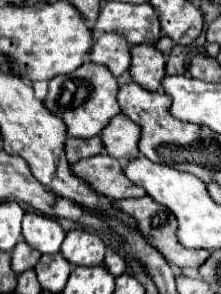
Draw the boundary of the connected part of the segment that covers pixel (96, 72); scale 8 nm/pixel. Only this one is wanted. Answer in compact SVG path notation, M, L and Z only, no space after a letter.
M86 61L72 73L56 75L50 81L44 105L56 117L64 119L70 137L94 137L102 133L102 129L114 115L120 113L116 95L118 95L118 81L114 75L110 75L108 67L102 67L100 63L94 61Z

